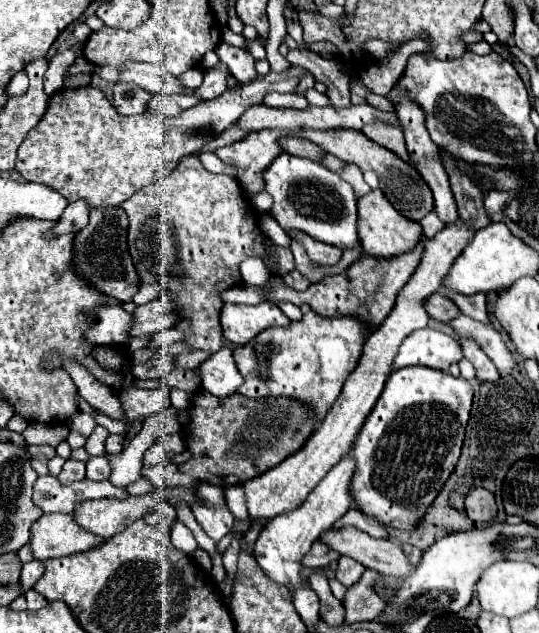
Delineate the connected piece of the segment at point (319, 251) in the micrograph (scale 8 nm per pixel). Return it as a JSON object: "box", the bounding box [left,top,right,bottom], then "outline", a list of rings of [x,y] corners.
{"box":[290,230,342,264],"outline":[[[292,230],[290,232],[290,238],[296,240],[298,244],[302,244],[310,256],[310,260],[314,260],[316,264],[336,264],[342,256],[342,252],[336,248],[336,246],[330,246],[330,244],[324,244],[324,242],[318,242],[314,240],[312,236],[300,232],[300,230]]]}

